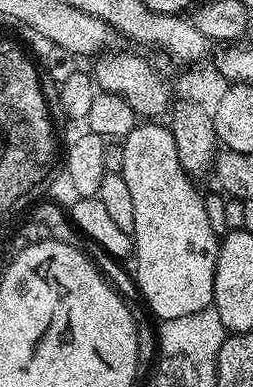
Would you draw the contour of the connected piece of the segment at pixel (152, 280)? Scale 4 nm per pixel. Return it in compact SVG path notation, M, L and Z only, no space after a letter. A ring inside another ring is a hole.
M140 121L134 129L122 141L122 169L127 187L130 188L130 194L134 200L134 229L130 233L134 240L134 278L136 286L140 288L140 298L144 300L149 312L157 320L163 321L173 319L174 317L187 317L190 313L198 313L202 309L212 306L214 297L214 269L216 268L216 258L220 248L218 238L213 230L210 229L209 218L206 217L206 205L204 204L204 195L195 187L193 180L182 169L182 161L178 161L178 148L174 146L174 137L172 136L171 126L160 124L160 121Z

